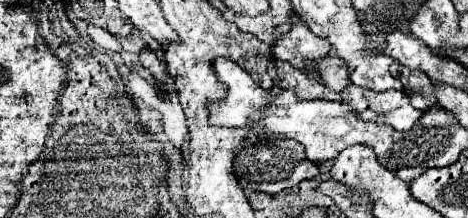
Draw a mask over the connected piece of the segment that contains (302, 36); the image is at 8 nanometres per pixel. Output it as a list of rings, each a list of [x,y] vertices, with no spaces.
[[[292,16],[290,32],[276,40],[276,44],[272,46],[272,54],[276,60],[290,62],[294,68],[304,70],[302,60],[324,58],[330,52],[330,48],[332,44],[328,44],[326,38],[312,34],[298,16]]]

